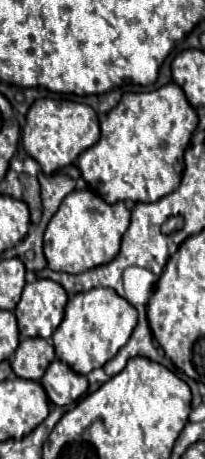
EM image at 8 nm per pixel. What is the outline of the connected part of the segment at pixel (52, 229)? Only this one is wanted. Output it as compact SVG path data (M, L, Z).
M74 190L70 192L58 212L48 222L44 232L44 256L50 270L80 274L90 268L108 264L120 252L122 234L128 230L130 210L124 202L106 204L100 196L90 190Z

